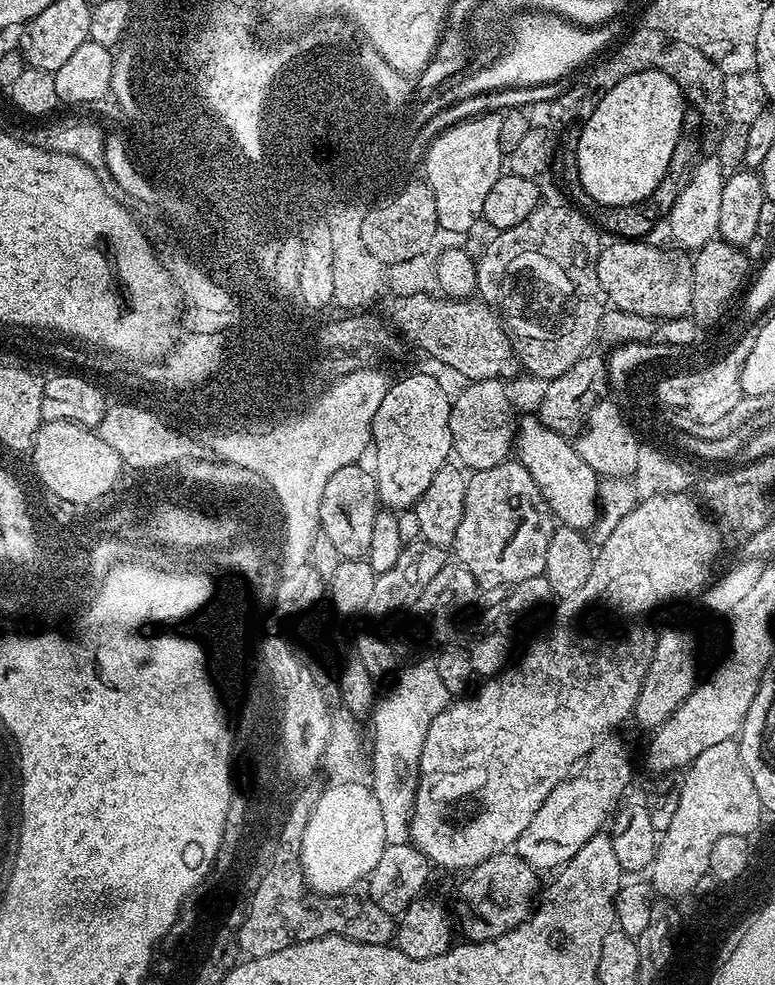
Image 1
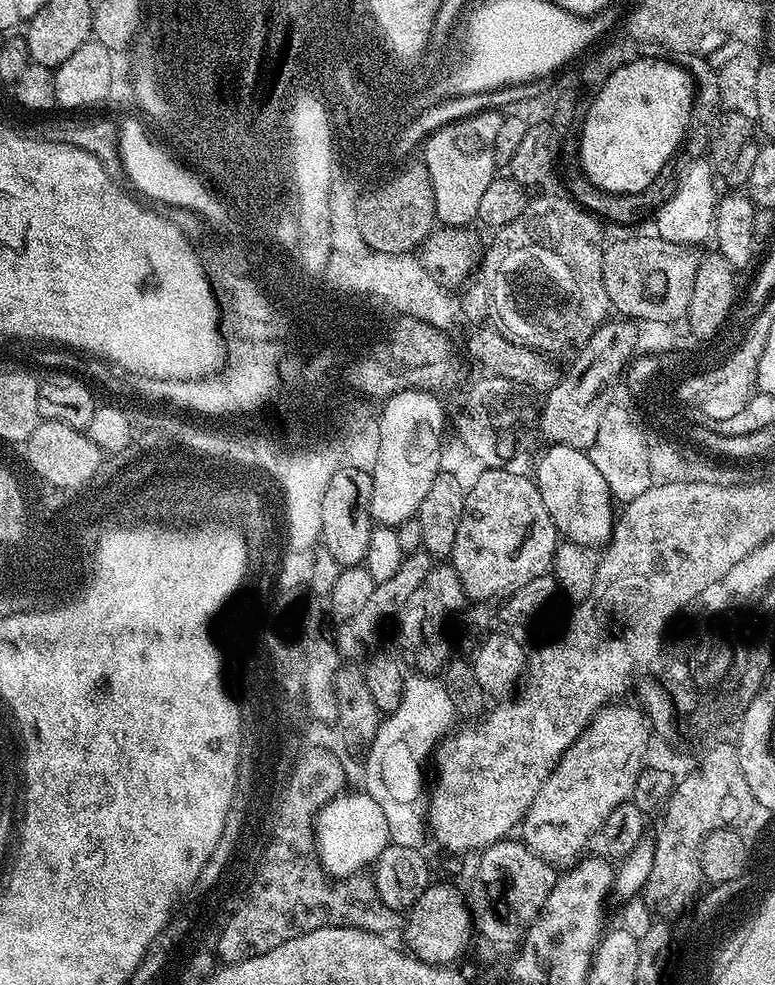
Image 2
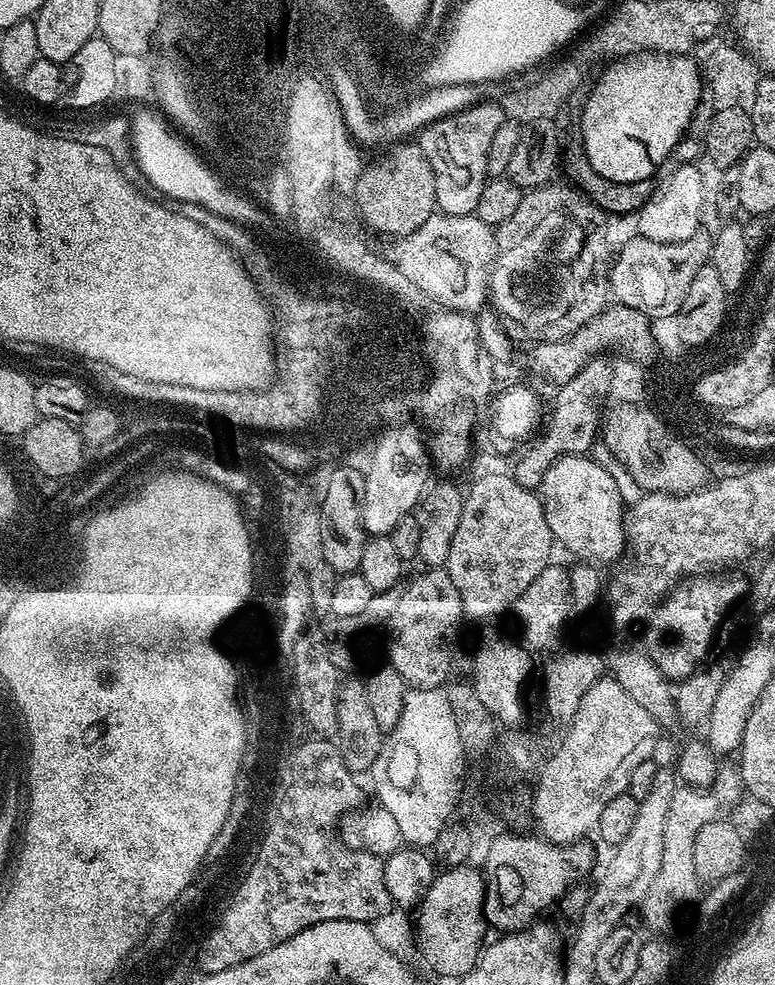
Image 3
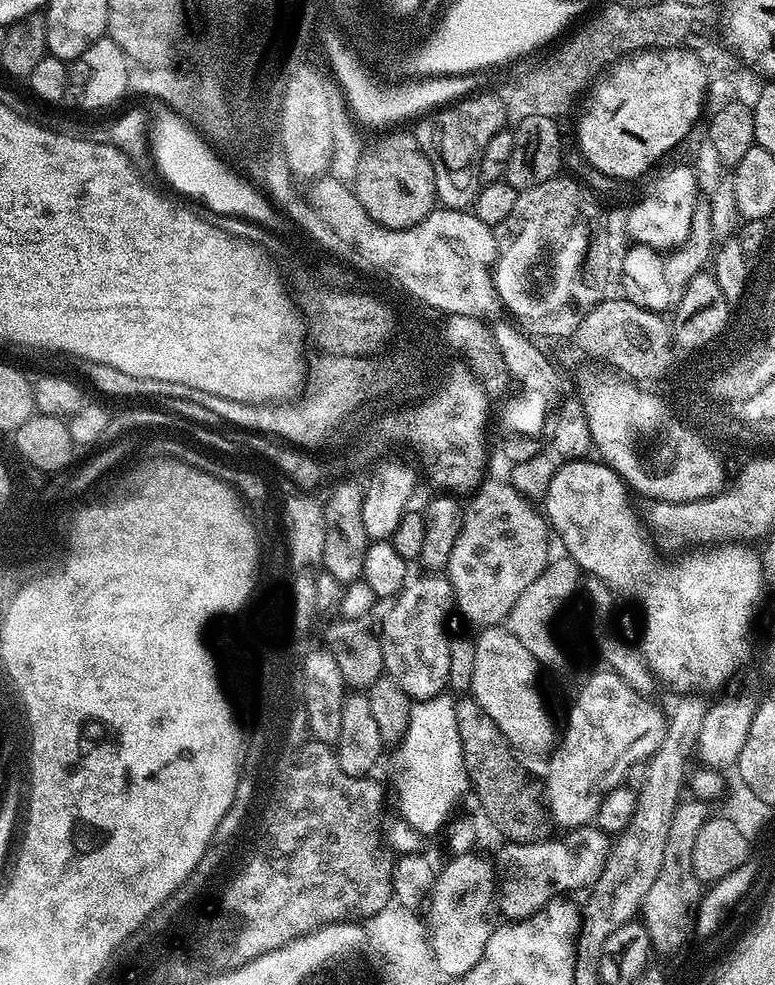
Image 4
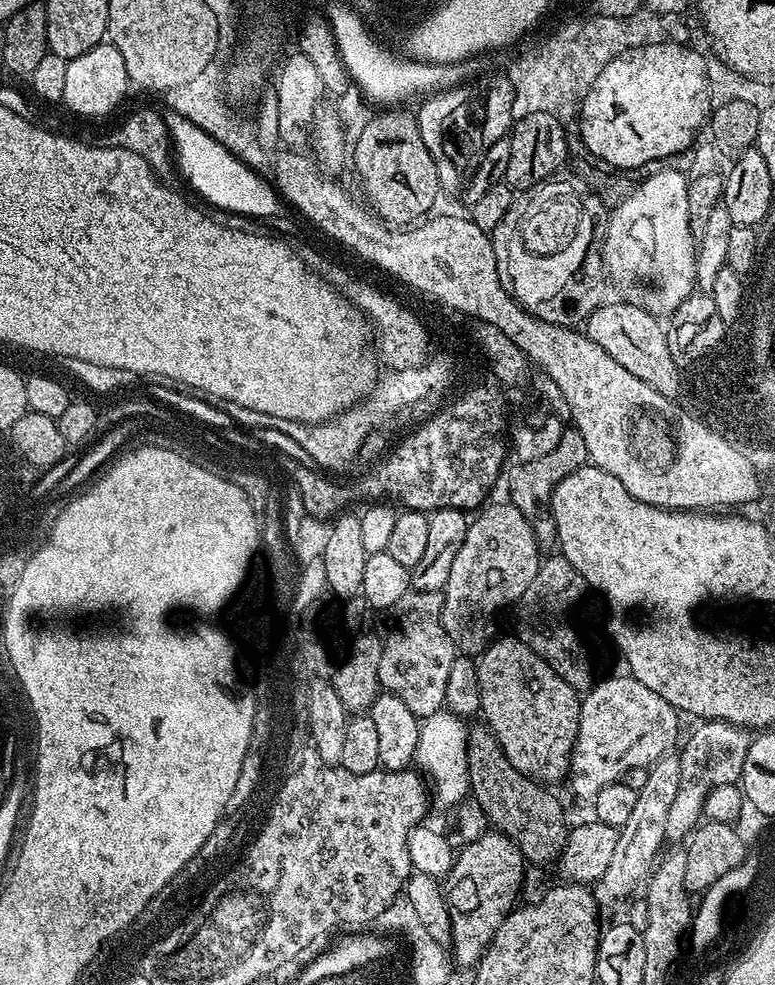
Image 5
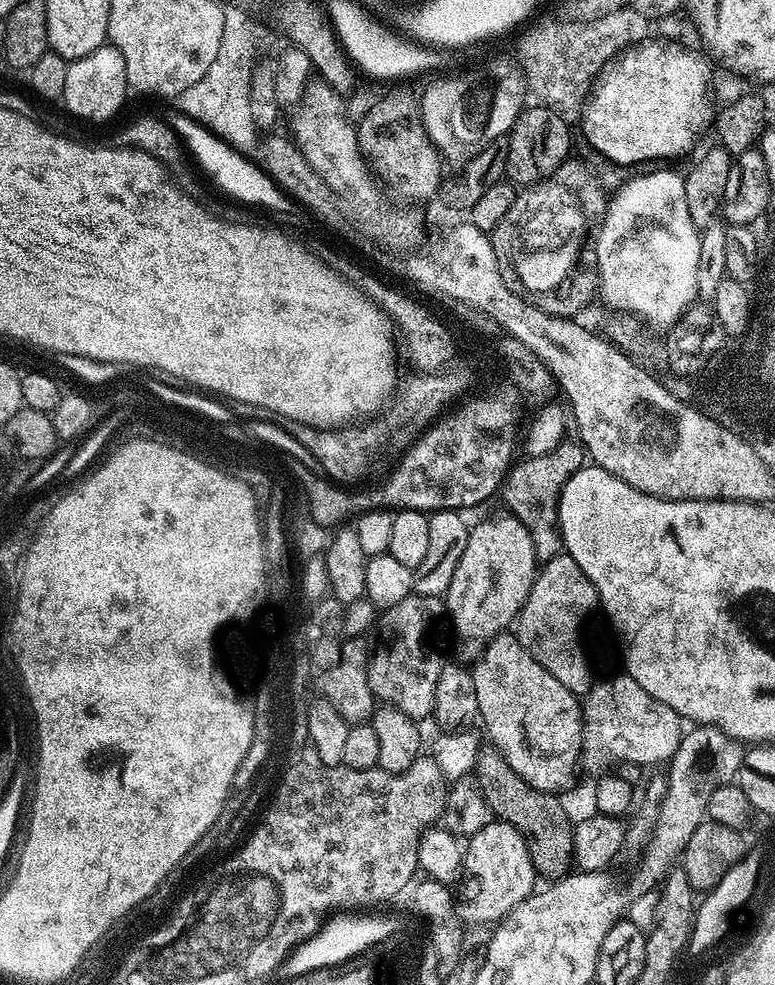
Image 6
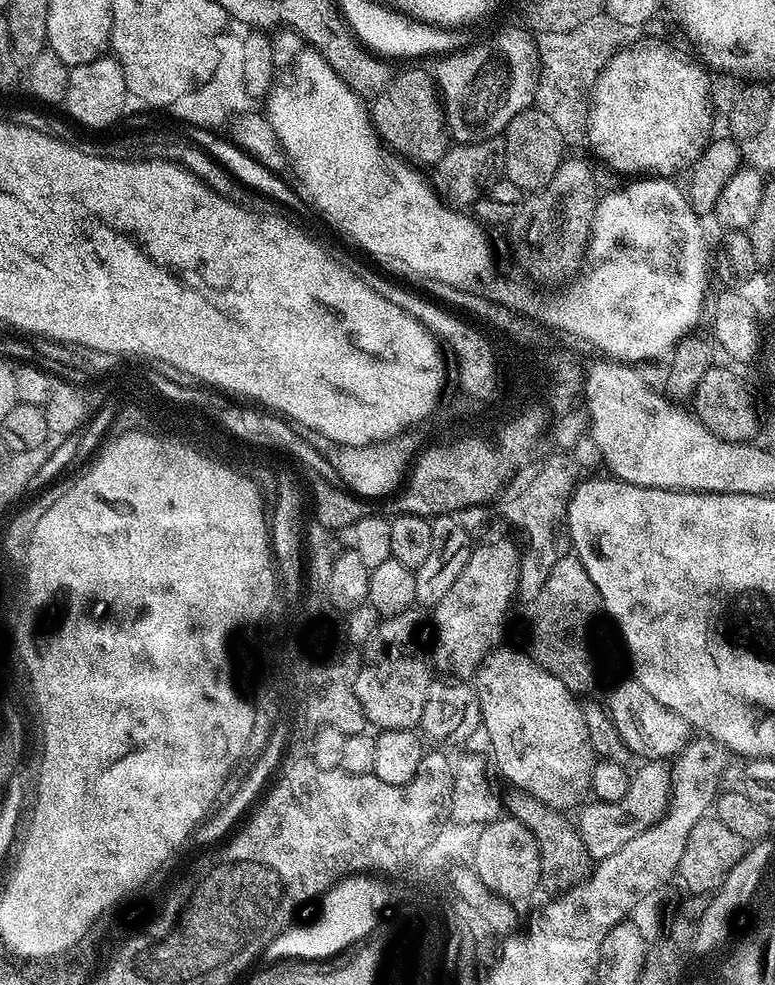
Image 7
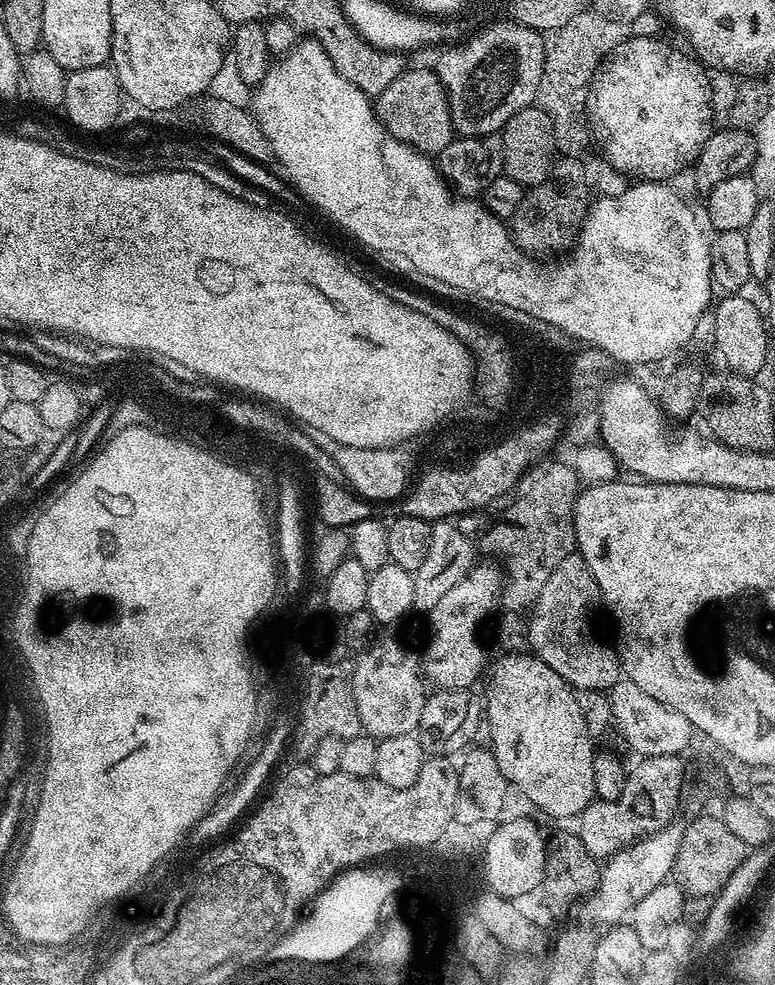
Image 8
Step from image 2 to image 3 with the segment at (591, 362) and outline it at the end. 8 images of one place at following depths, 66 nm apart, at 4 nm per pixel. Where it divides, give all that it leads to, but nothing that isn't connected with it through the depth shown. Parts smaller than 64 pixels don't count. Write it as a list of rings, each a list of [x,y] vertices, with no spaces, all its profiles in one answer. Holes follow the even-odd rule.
[[[596,361],[591,368],[586,368],[584,374],[580,374],[558,398],[552,428],[545,428],[539,433],[536,445],[521,458],[516,464],[516,469],[511,469],[510,475],[518,482],[518,486],[539,489],[546,478],[546,470],[554,466],[563,456],[582,456],[591,453],[592,443],[598,440],[597,432],[592,429],[594,424],[594,414],[592,414],[592,404],[588,394],[598,394],[604,392],[608,386],[608,366],[604,361]]]

